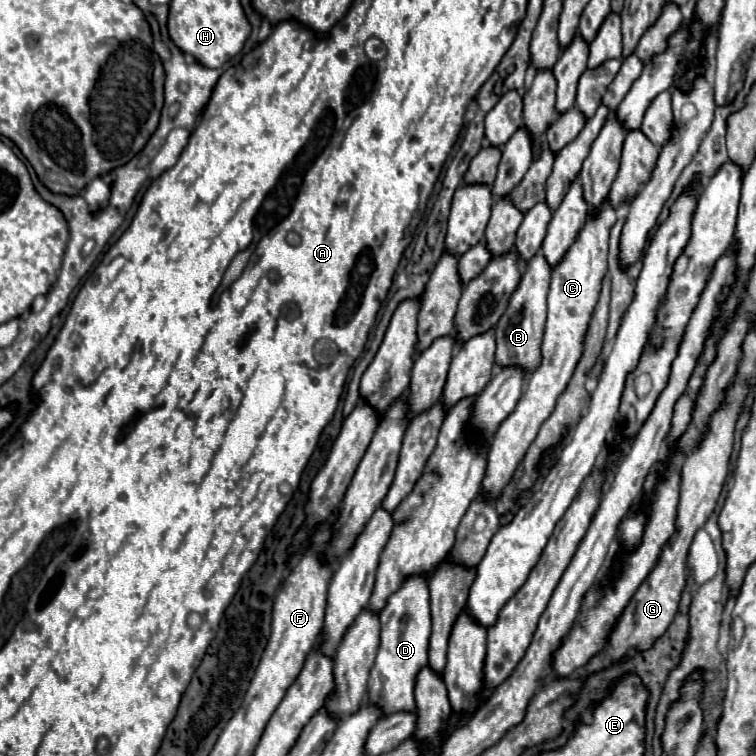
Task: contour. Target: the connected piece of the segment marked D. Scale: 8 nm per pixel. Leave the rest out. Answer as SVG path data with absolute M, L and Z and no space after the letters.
M409 575L401 587L387 599L387 605L379 611L381 619L381 645L375 665L369 675L369 701L383 707L385 715L395 711L413 711L413 687L415 671L427 663L431 613L429 613L429 587L423 575Z

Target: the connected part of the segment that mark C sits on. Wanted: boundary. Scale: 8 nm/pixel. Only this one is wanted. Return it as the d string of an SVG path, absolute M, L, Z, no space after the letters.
M607 197L595 213L591 213L581 227L575 243L567 249L563 259L551 269L551 289L549 289L549 311L547 325L541 343L541 365L529 375L527 387L523 391L523 399L519 399L519 407L499 425L495 431L495 443L491 445L491 459L487 459L487 475L483 479L483 495L497 499L499 491L507 485L513 471L521 463L527 447L535 439L541 423L555 409L555 399L567 387L567 379L571 379L575 371L575 363L583 351L583 335L587 331L587 323L591 319L593 307L597 303L601 291L601 279L607 273L607 243L609 231L615 225L615 209L611 199Z

